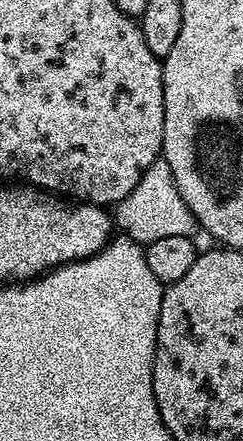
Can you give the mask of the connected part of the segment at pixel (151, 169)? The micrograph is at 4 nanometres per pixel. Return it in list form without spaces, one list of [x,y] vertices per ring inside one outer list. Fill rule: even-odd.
[[[161,158],[148,166],[148,170],[144,170],[144,178],[136,182],[136,190],[132,190],[132,194],[128,194],[116,205],[112,220],[125,239],[134,240],[143,246],[160,238],[193,237],[196,232],[194,215],[188,210],[184,198],[180,198],[180,190],[176,190],[176,178],[172,178],[168,162]]]

